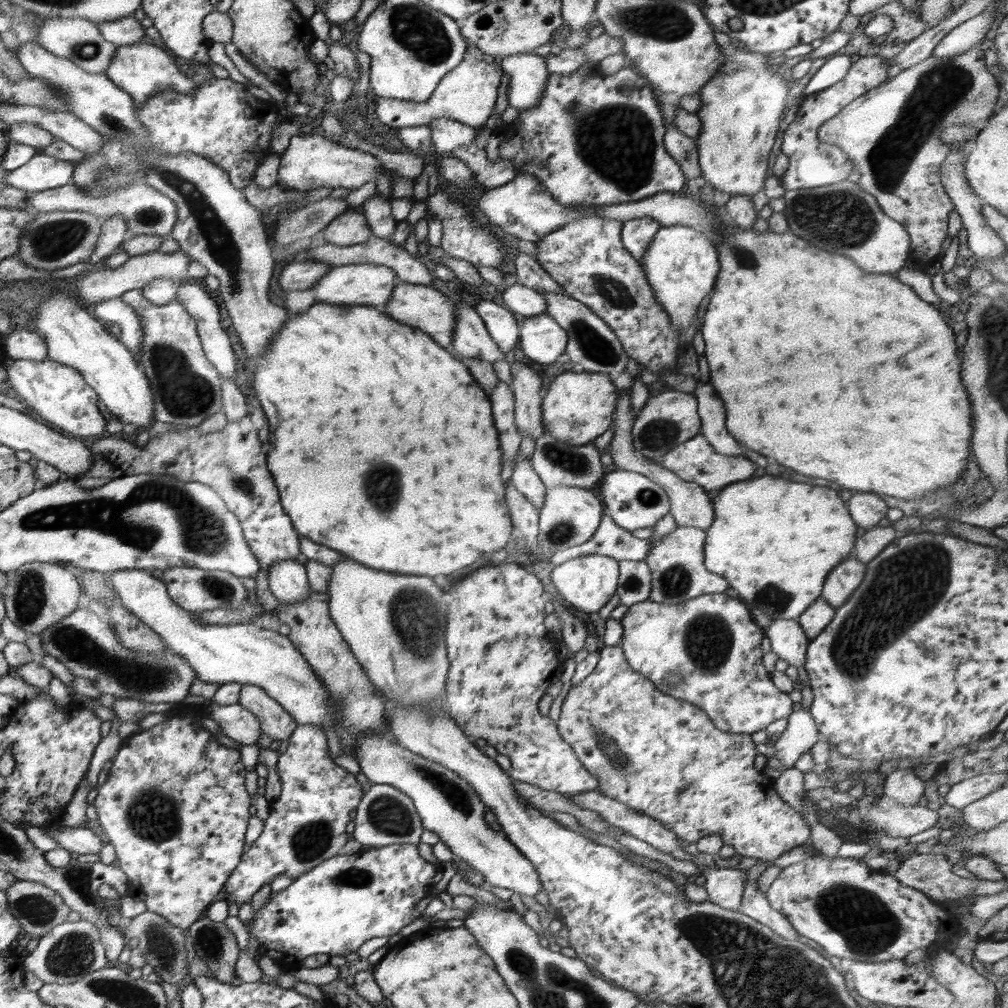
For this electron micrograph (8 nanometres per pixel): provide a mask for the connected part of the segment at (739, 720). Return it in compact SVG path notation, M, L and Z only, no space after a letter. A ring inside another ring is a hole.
M722 592L722 594L702 594L702 596L697 596L696 598L684 600L684 602L680 602L680 604L660 604L650 599L644 600L644 602L630 606L624 618L620 618L619 621L622 623L624 634L622 634L622 640L620 640L619 645L623 648L624 656L630 668L633 668L636 672L639 672L642 676L651 680L660 692L694 704L694 706L706 712L714 726L722 730L722 732L751 735L753 732L758 732L758 730L765 730L769 724L772 724L772 722L778 720L778 718L787 718L787 716L790 716L793 710L793 702L788 693L780 691L780 689L772 683L772 679L769 676L770 673L764 668L764 654L760 649L760 642L764 637L763 628L760 628L760 626L754 622L749 611L750 609L747 609L743 602L728 596L728 594L724 592Z

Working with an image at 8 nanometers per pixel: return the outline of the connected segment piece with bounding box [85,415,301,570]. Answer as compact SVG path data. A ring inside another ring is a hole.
M247 415L241 420L228 423L219 432L202 435L197 427L178 426L177 430L167 432L148 441L144 448L135 443L129 443L122 439L121 435L110 436L96 441L90 449L93 452L93 467L85 475L86 478L120 477L138 474L159 474L164 477L174 476L182 482L206 484L210 486L225 503L225 506L233 512L242 528L242 532L254 557L258 560L260 569L272 567L276 562L284 560L297 561L300 552L301 534L294 528L290 516L284 512L279 502L279 490L274 482L273 475L267 468L267 456L262 454L257 429Z

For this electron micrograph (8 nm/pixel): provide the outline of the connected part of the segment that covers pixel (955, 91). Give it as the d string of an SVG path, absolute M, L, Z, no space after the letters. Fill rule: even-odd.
M984 46L975 50L970 50L952 56L950 58L942 59L934 55L930 55L926 60L915 64L914 66L906 68L902 72L899 72L897 76L891 78L891 80L884 84L882 87L870 90L862 96L854 99L850 104L847 104L836 116L833 116L828 122L822 124L818 130L818 139L822 142L834 144L842 149L843 153L848 155L851 161L854 161L854 170L859 170L861 177L857 182L860 188L864 189L868 194L871 194L876 198L881 209L893 220L896 220L899 224L908 231L910 235L910 252L909 258L912 264L918 264L920 266L926 266L936 260L943 252L943 244L948 242L947 228L950 212L954 210L954 203L950 200L950 197L946 194L944 185L942 185L942 164L945 162L948 154L952 152L952 147L949 144L942 142L940 136L942 130L956 126L956 125L976 125L978 122L984 121L991 116L992 112L990 107L997 101L999 93L999 84L994 76L988 71L986 62L984 60Z

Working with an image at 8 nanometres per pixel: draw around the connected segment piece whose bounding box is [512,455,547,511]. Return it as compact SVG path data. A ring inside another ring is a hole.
M518 455L517 464L512 473L512 483L518 492L528 500L529 504L534 505L534 508L538 508L538 511L542 510L547 496L547 489L541 481L536 471L532 469L531 460L523 460Z

